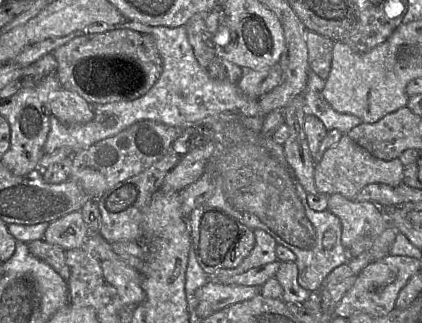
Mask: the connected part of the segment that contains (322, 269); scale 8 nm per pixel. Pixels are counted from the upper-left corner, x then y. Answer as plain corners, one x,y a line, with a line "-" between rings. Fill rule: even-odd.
153,26
151,36
162,58
163,67
151,89
134,100
93,105
94,116
97,112
114,115
114,126
107,127
96,120
85,124
64,124
51,114
44,153
68,147
75,154
142,120
152,120
181,129
206,125
209,130
208,142
213,142
215,149
205,169
213,185
213,194
205,204
224,210
251,230
258,228
269,233
278,244
296,255
298,283
310,292
318,291
325,277
349,260
348,252
342,244
340,219
328,210
319,212
309,207
307,192
288,164
283,145
275,143
272,137
264,136
261,132
265,115
246,116
242,113
223,112
233,109
231,94
238,88
229,82
211,78
207,68
199,65
185,26
-
329,230
335,233
336,241
333,248
326,250
323,247
323,237

